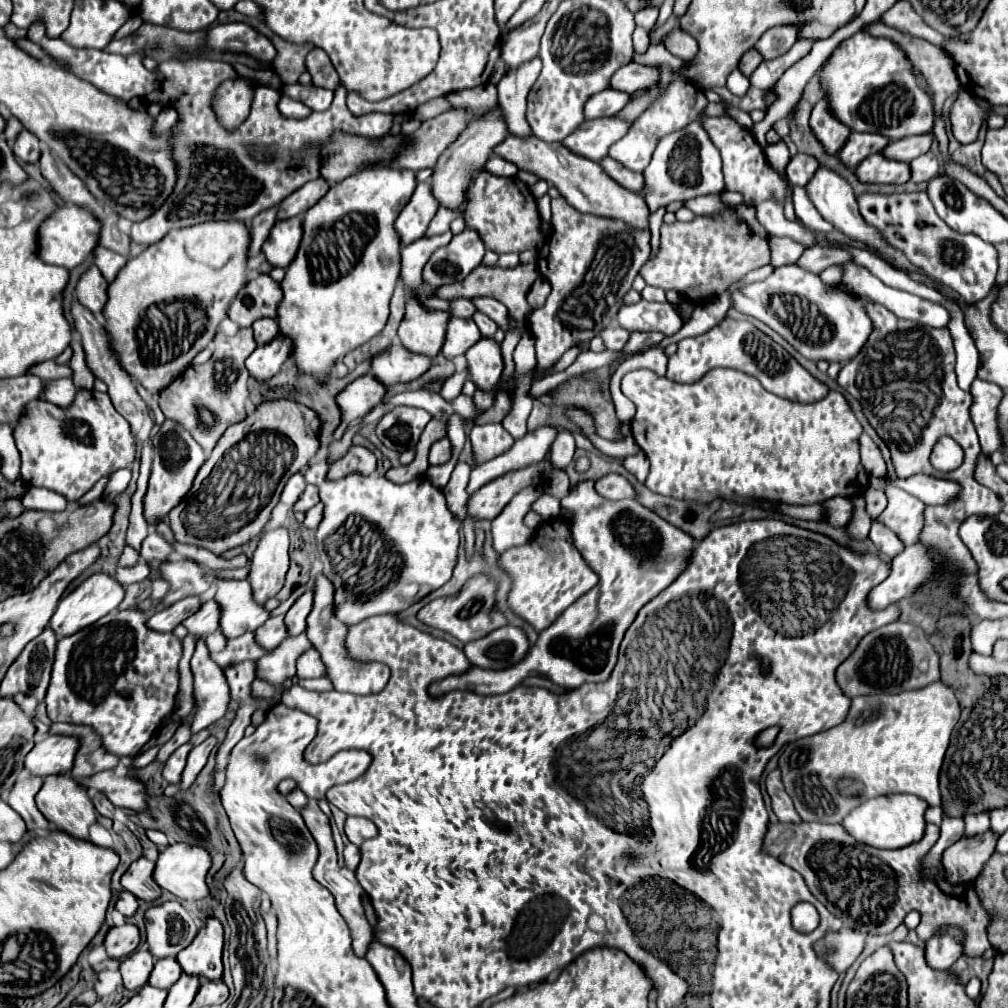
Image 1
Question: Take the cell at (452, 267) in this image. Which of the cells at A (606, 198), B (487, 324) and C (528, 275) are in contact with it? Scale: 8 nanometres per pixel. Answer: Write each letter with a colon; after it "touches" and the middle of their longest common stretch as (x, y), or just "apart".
A: apart
B: apart
C: touches (459, 280)

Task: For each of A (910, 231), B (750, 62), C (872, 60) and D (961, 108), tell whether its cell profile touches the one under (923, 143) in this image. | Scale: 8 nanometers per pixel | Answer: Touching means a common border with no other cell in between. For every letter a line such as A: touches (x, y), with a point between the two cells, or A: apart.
A: apart
B: apart
C: touches (908, 136)
D: apart

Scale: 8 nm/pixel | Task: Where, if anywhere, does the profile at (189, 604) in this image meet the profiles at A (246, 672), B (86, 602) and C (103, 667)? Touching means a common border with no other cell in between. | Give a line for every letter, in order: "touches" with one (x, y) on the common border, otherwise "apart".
A: apart
B: apart
C: touches (156, 630)

